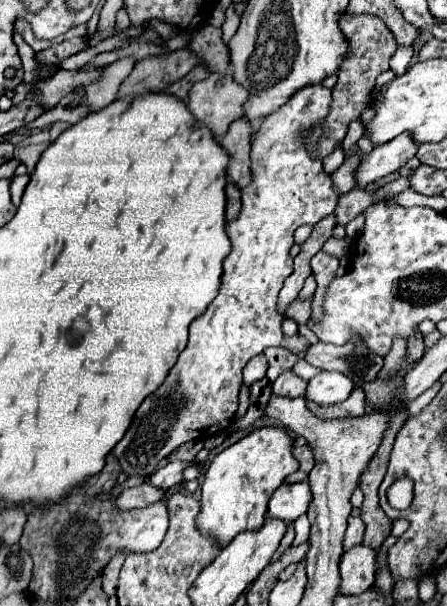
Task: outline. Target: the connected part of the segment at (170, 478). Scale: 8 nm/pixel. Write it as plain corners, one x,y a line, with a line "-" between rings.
170,461
168,465
160,467
152,477
150,477
150,483
156,485
156,487
162,487
162,489
170,489
174,485
178,485
182,479
184,479
184,469
190,467
192,463
188,461

